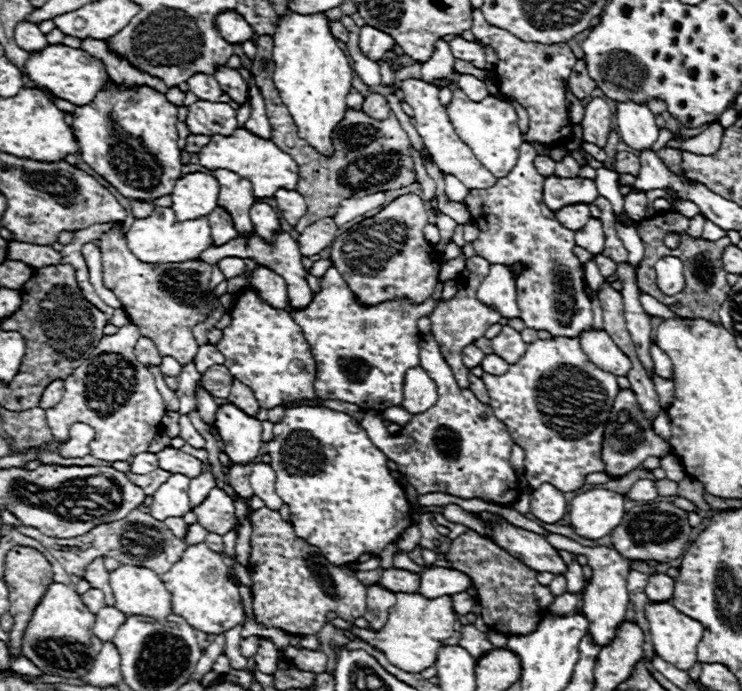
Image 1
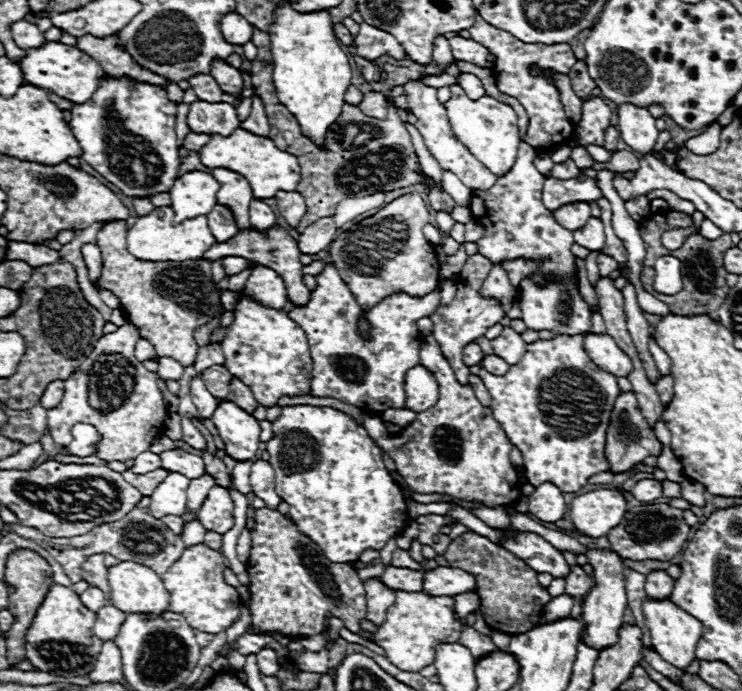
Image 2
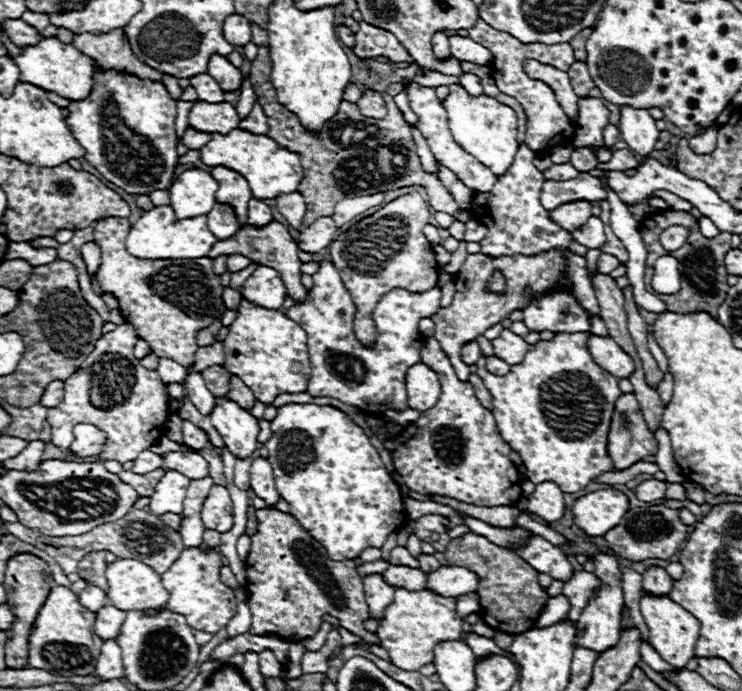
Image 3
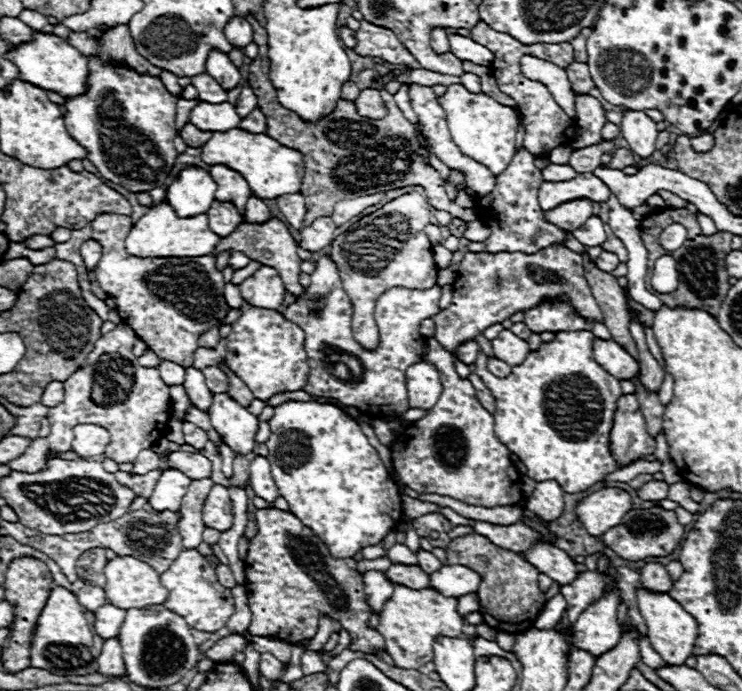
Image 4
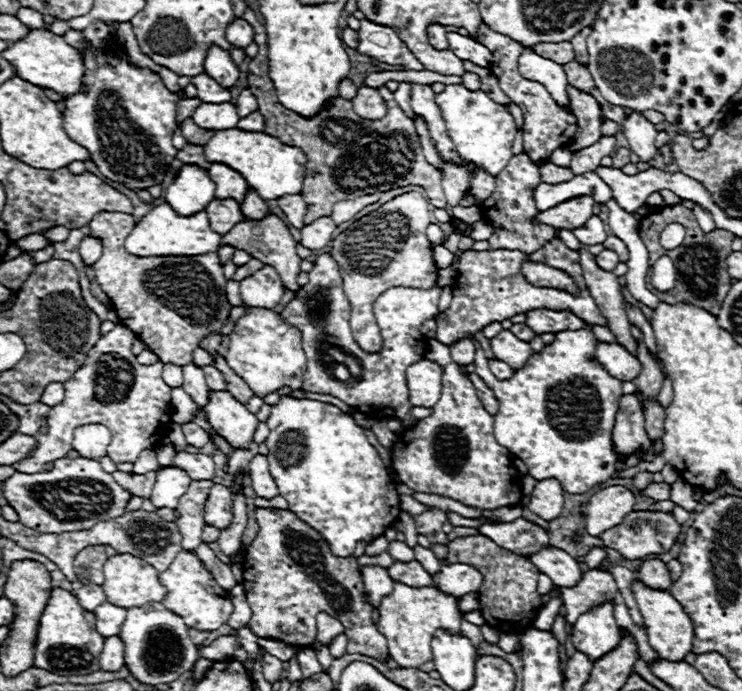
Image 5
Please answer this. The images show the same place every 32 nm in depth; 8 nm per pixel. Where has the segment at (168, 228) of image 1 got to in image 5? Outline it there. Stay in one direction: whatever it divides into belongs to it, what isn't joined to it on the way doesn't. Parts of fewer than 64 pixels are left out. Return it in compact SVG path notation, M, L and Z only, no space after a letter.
M160 204L138 220L126 238L126 250L136 256L200 256L216 252L220 248L220 240L222 236L212 232L206 212L180 216L168 204Z

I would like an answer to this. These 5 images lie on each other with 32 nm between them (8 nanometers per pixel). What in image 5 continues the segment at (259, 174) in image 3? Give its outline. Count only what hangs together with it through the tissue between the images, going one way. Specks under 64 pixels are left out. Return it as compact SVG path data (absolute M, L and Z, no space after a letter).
M218 130L212 140L204 146L208 162L222 162L236 172L242 172L248 186L254 188L262 200L276 200L286 194L300 194L306 176L306 154L296 148L282 144L276 136L266 132L246 132L246 130Z

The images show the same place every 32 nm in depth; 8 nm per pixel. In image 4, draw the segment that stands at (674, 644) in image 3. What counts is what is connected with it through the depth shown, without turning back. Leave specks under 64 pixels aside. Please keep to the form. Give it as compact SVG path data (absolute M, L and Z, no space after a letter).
M642 586L638 588L638 608L648 626L648 640L652 648L662 656L662 660L668 664L686 662L686 658L692 654L694 640L698 636L696 620L690 614L686 614L686 610L668 592L650 592Z

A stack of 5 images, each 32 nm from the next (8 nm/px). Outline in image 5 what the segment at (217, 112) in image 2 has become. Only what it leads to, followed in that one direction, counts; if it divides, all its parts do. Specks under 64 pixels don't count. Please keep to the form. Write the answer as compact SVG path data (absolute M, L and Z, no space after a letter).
M202 102L194 114L192 114L192 120L200 126L200 128L206 128L206 130L228 130L228 128L234 128L240 120L240 116L236 114L236 106L230 102L222 102L222 104L208 104L208 102Z

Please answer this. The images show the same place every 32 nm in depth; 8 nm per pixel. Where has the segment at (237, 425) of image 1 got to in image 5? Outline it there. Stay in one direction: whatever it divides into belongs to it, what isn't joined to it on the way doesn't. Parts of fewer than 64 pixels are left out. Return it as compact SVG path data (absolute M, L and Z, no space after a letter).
M210 390L210 400L204 412L210 426L224 436L230 446L248 448L258 420L228 390Z

